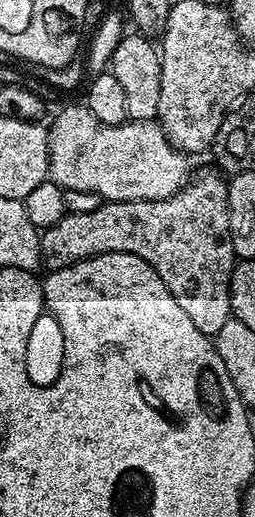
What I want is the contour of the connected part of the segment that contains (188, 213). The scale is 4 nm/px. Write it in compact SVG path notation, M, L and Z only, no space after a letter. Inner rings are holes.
M214 169L203 170L192 177L182 190L178 190L171 198L162 198L152 202L109 202L104 201L97 212L66 213L57 224L42 231L41 244L42 265L48 271L64 270L77 265L96 254L132 254L157 272L169 288L173 300L181 304L181 308L197 324L203 334L214 336L221 332L221 327L230 320L229 280L237 261L233 252L233 240L229 236L229 200L227 199L228 179Z

